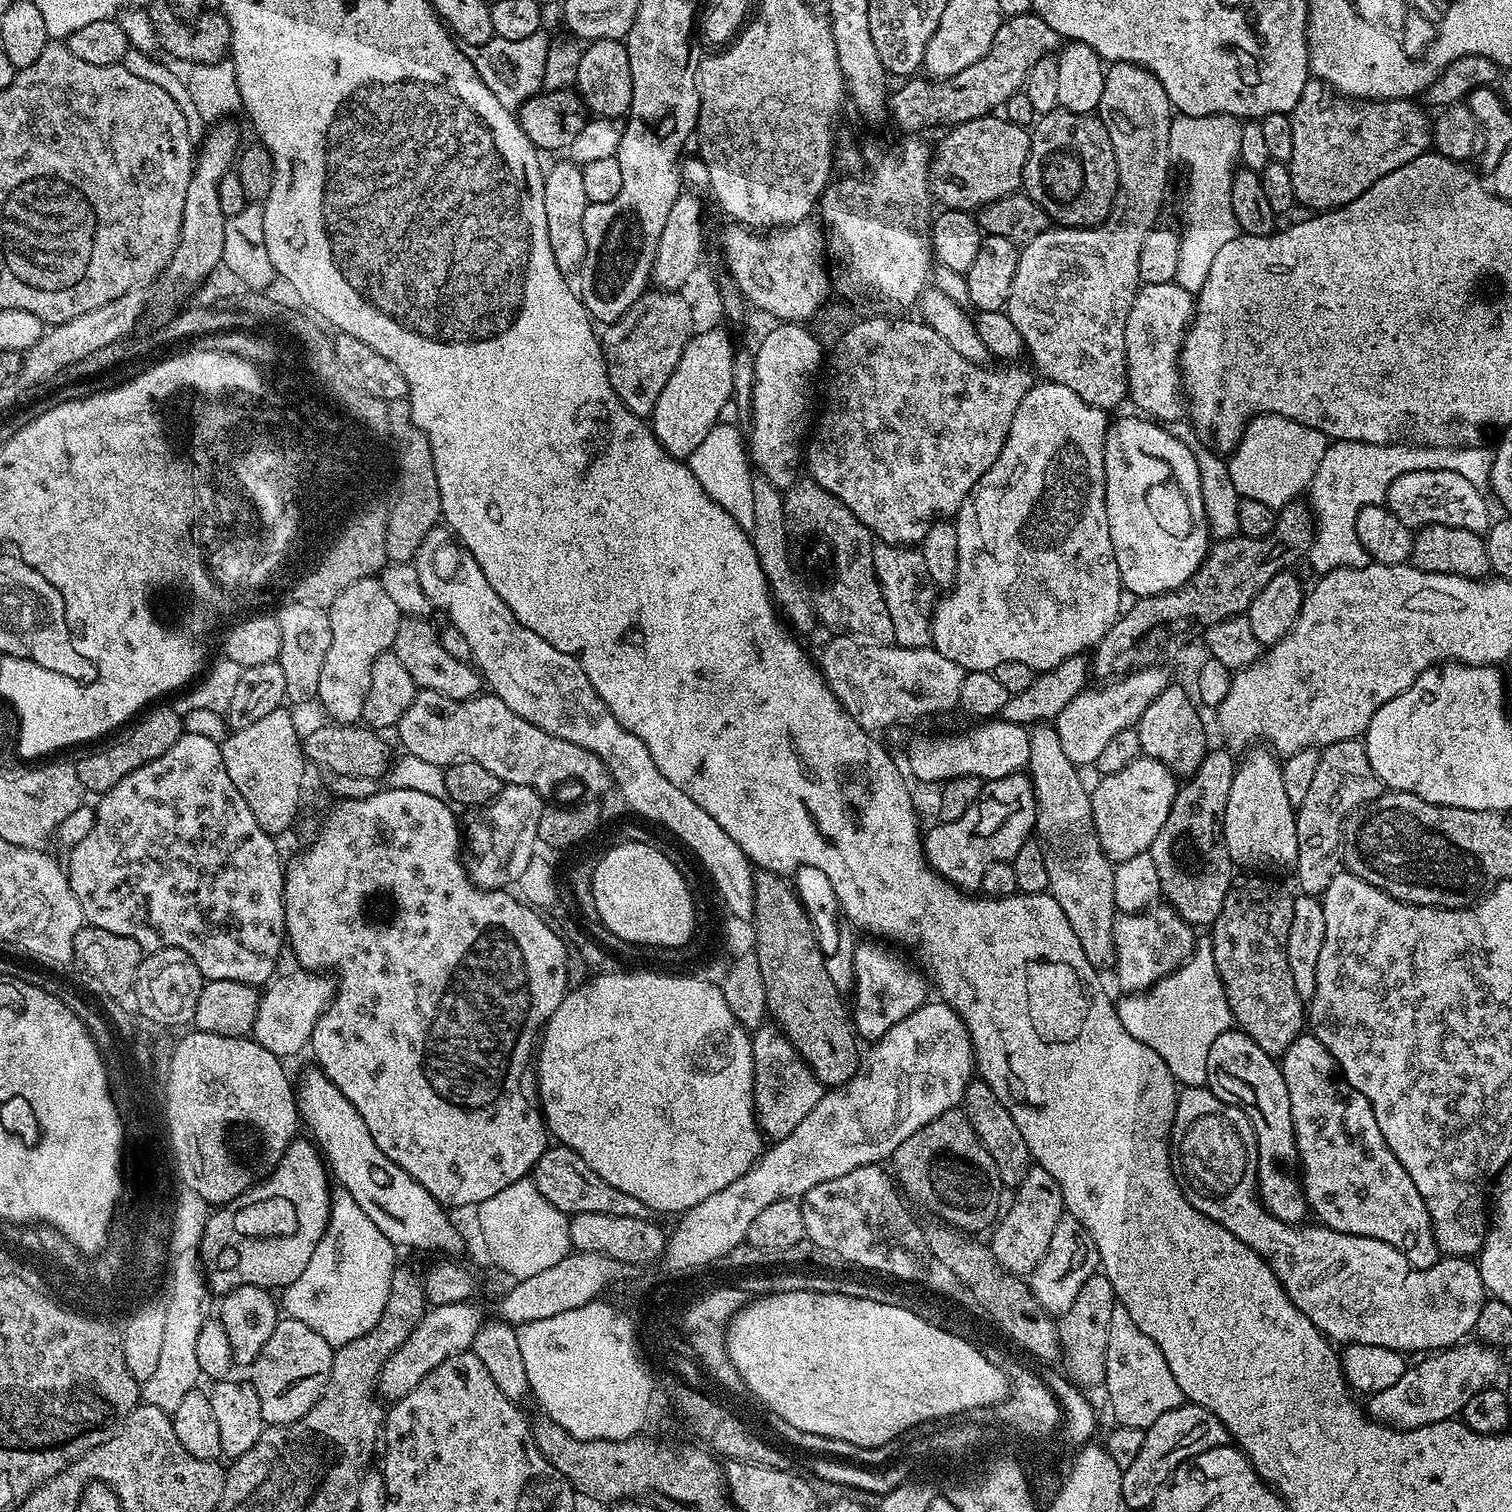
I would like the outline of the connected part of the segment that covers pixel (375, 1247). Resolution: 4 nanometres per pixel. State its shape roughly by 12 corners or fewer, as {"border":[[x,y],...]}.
{"border":[[344,1187],[282,1308],[335,1350],[382,1318],[396,1245]]}

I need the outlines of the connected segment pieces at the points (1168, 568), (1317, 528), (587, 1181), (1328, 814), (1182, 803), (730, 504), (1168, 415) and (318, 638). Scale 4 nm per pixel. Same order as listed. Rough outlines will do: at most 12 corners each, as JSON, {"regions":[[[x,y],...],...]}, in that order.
{"regions":[[[1140,416],[1104,436],[1123,591],[1182,587],[1210,547],[1196,453]],[[1329,443],[1306,489],[1316,574],[1369,563],[1356,519],[1414,470],[1487,493],[1491,447]],[[562,1143],[530,1179],[565,1214],[645,1218],[638,1198],[610,1186]],[[1359,739],[1320,752],[1296,808],[1303,895],[1342,868],[1340,823],[1380,795]],[[1205,752],[1150,849],[1163,899],[1193,926],[1234,883],[1224,819],[1238,764]],[[718,423],[686,461],[746,530],[754,475],[746,436]],[[1136,290],[1126,318],[1128,395],[1185,419],[1180,347],[1195,295]],[[324,608],[275,613],[289,705],[315,701],[330,650]]]}

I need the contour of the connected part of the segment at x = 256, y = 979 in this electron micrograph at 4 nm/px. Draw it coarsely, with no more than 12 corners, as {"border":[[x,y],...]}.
{"border":[[185,732],[71,845],[85,921],[267,985],[277,841]]}

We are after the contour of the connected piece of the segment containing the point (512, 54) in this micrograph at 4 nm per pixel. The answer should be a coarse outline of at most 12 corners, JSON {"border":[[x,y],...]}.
{"border":[[547,31],[463,45],[502,106],[544,88]]}

